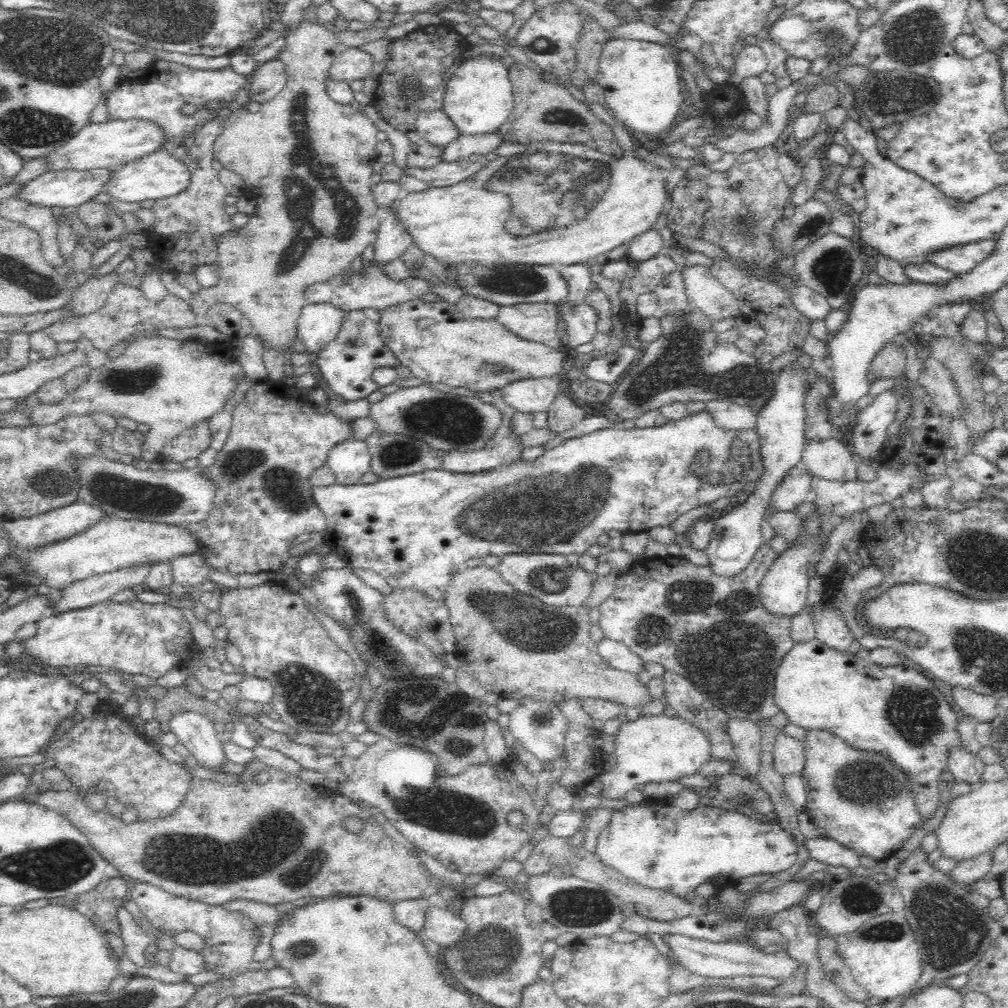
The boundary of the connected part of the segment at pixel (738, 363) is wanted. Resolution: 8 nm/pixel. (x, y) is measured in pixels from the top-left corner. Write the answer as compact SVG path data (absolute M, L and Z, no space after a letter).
M691 309L684 316L660 316L662 336L652 343L645 344L646 351L636 366L630 366L624 374L620 385L614 386L609 407L620 418L632 420L639 418L650 410L660 409L665 405L689 402L724 402L735 400L746 403L749 410L760 417L762 412L777 396L778 376L768 365L762 365L748 354L744 354L734 343L715 344L715 331L711 330L713 322L700 310Z

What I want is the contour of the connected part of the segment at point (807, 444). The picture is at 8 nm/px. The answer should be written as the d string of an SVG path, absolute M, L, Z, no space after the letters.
M832 437L824 440L805 438L801 461L807 471L827 479L854 478L857 474L857 459L852 459L845 442Z

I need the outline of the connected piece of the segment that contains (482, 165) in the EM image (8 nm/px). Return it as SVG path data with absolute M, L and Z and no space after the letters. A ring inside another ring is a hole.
M469 154L456 160L444 160L429 170L411 169L411 176L434 188L454 186L485 170L490 164L486 155Z

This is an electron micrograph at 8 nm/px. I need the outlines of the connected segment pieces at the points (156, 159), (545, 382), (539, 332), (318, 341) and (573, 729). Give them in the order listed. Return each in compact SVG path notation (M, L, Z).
M165 147L144 158L126 163L124 167L116 170L113 180L108 182L106 192L114 199L124 202L138 202L142 200L160 200L172 198L185 192L192 186L193 171L189 168L186 160L176 159L172 155L170 147Z
M550 378L514 380L501 389L501 396L517 412L547 411L556 398L560 383L564 382Z
M555 303L502 306L496 320L510 332L526 340L562 348L563 335L558 330L558 309Z
M307 304L301 308L297 336L313 358L338 334L345 314L330 304Z
M571 696L567 699L562 699L559 705L560 709L566 713L566 717L570 719L570 732L568 732L565 744L565 767L560 774L560 781L571 791L576 791L586 785L592 778L600 778L607 769L604 759L605 754L600 746L596 746L596 740L598 740L598 736L600 736L602 731L594 726L595 718L584 707L580 697Z

